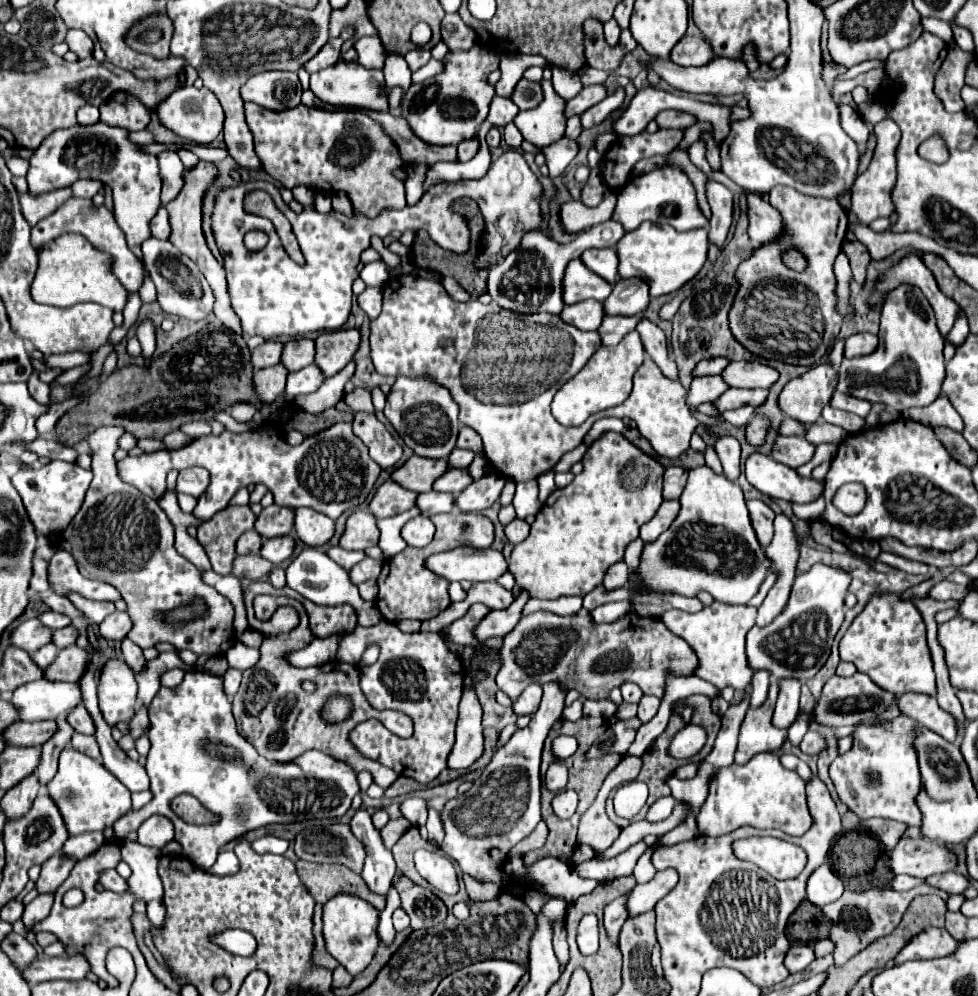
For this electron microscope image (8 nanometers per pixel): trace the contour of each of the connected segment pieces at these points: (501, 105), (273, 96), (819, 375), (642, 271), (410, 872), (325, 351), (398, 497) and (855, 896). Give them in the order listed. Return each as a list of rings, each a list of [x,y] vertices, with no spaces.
[[[494,96],[492,102],[490,102],[490,112],[488,112],[488,118],[484,120],[484,124],[480,126],[478,130],[478,136],[484,138],[484,134],[490,130],[490,128],[504,128],[506,124],[510,124],[516,114],[518,114],[518,106],[510,100],[510,98],[500,98],[500,96]]]
[[[260,72],[240,88],[242,98],[270,110],[286,110],[300,104],[302,86],[296,72]]]
[[[830,362],[814,366],[784,386],[780,394],[780,408],[802,424],[814,424],[820,420],[822,408],[830,402],[836,384],[838,372]]]
[[[644,222],[640,228],[626,232],[616,250],[620,256],[620,276],[640,276],[648,280],[652,296],[662,296],[676,292],[702,270],[708,256],[708,232],[704,228],[676,232],[668,224]]]
[[[410,828],[392,848],[394,852],[394,860],[396,860],[396,866],[400,872],[404,872],[410,880],[414,880],[416,884],[427,887],[434,892],[439,898],[441,898],[441,892],[433,888],[424,878],[416,872],[414,868],[414,852],[420,848],[420,834],[418,834],[418,828]]]
[[[360,330],[324,332],[316,338],[316,364],[324,376],[334,376],[354,360],[360,344]]]
[[[386,480],[376,490],[368,508],[376,518],[388,518],[388,516],[396,516],[400,512],[406,512],[406,510],[414,508],[416,498],[418,498],[416,492],[410,492],[410,490],[402,488],[394,480]]]
[[[920,886],[920,888],[912,888],[908,892],[896,892],[896,890],[866,890],[866,892],[844,892],[844,896],[828,906],[824,906],[824,914],[834,922],[832,932],[830,932],[830,940],[836,942],[836,950],[834,950],[834,960],[836,966],[846,964],[852,956],[856,956],[860,950],[864,950],[868,944],[872,944],[876,938],[880,936],[888,936],[900,922],[902,914],[906,912],[906,908],[910,906],[910,902],[918,896],[918,894],[938,894],[940,898],[948,900],[948,894],[944,890],[938,890],[934,886]]]

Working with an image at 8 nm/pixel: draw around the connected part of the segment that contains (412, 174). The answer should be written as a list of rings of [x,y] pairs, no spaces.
[[[422,164],[406,166],[408,178],[404,180],[404,184],[406,184],[406,198],[408,198],[408,204],[416,204],[416,202],[420,200],[420,196],[424,194],[424,192],[422,192],[422,180],[424,180],[426,170],[428,170],[428,168],[422,166]]]

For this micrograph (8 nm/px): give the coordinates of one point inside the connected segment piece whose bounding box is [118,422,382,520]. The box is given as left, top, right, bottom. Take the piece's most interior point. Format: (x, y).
(335, 464)

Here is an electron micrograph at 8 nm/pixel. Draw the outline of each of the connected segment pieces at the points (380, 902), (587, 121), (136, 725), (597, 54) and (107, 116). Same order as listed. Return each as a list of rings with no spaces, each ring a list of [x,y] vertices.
[[[298,860],[296,868],[298,868],[300,880],[308,888],[308,892],[312,892],[318,904],[324,904],[326,900],[330,900],[334,892],[352,892],[354,896],[360,896],[370,904],[378,906],[378,910],[384,910],[386,906],[388,896],[372,894],[364,878],[360,874],[354,874],[350,868],[342,864],[318,864],[318,862]]]
[[[618,87],[618,90],[610,98],[604,98],[600,104],[596,104],[596,106],[588,108],[588,112],[584,112],[584,118],[580,118],[582,128],[588,130],[594,124],[600,124],[612,110],[620,108],[622,102],[624,102],[624,87]]]
[[[140,706],[140,708],[138,708],[138,712],[136,712],[136,716],[134,716],[134,720],[130,722],[130,734],[132,734],[132,738],[138,738],[138,736],[146,734],[146,732],[148,732],[148,728],[150,728],[148,712],[146,712],[146,708],[144,708],[144,706]]]
[[[588,20],[588,24],[584,26],[584,32],[586,32],[584,46],[586,46],[588,66],[590,66],[590,68],[596,68],[596,70],[614,72],[614,70],[622,64],[622,58],[636,48],[636,42],[634,42],[630,30],[624,30],[624,32],[622,32],[620,44],[618,44],[616,48],[610,48],[610,46],[606,44],[600,22]]]
[[[126,94],[126,102],[106,100],[104,104],[100,104],[100,120],[104,120],[106,124],[128,128],[129,131],[140,131],[149,124],[151,111],[136,96]]]

